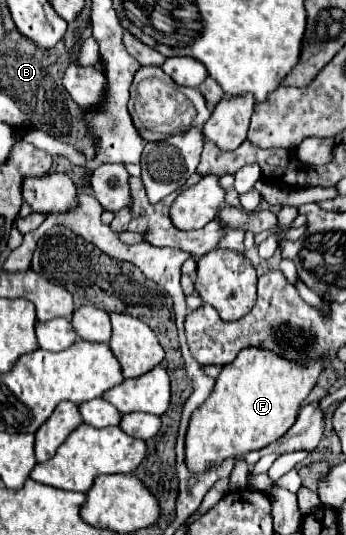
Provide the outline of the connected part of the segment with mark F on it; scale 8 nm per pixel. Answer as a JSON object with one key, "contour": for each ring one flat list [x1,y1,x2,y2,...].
{"contour":[[257,346,241,350,233,362,223,366,223,370,215,382,215,390,211,392,207,402,199,410,195,410,195,414,191,416,191,424,189,424,187,440,185,440,187,468,195,470,195,472,207,470,209,464,223,462,229,456,235,456,235,458,245,456,247,452,261,450,263,446,281,438,295,424,299,408,301,408,303,400,309,396,309,392,313,390,313,386,317,384,321,370,323,370,323,362,319,362,319,360,295,362,295,360,287,360,271,350,257,348]]}

